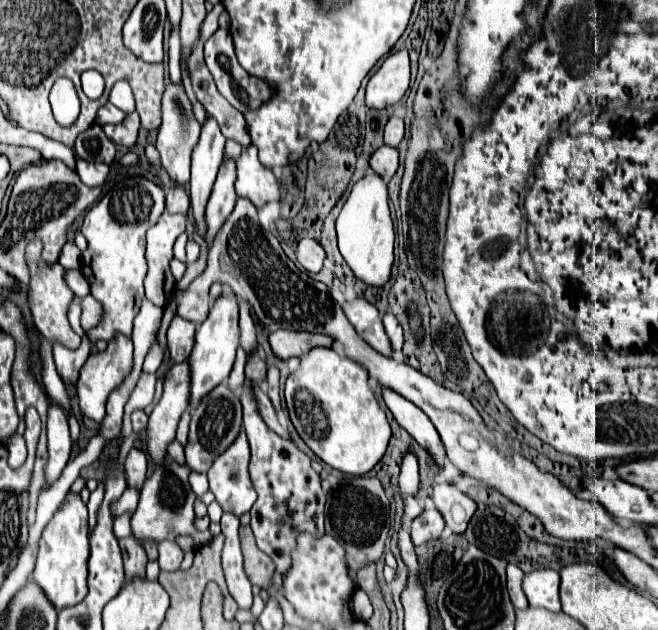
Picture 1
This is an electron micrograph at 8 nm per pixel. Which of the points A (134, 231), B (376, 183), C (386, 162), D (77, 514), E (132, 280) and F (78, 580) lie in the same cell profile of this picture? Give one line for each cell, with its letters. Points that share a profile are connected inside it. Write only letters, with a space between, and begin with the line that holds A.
A E
B
C
D F

